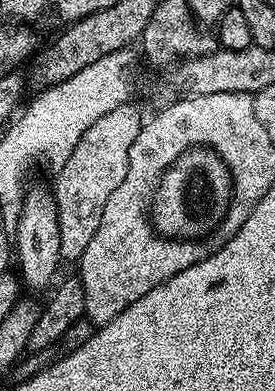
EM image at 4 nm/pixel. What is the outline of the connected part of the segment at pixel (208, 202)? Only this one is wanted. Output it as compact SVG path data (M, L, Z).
M185 150L164 172L150 203L150 220L164 238L205 238L230 207L230 173L215 150Z

